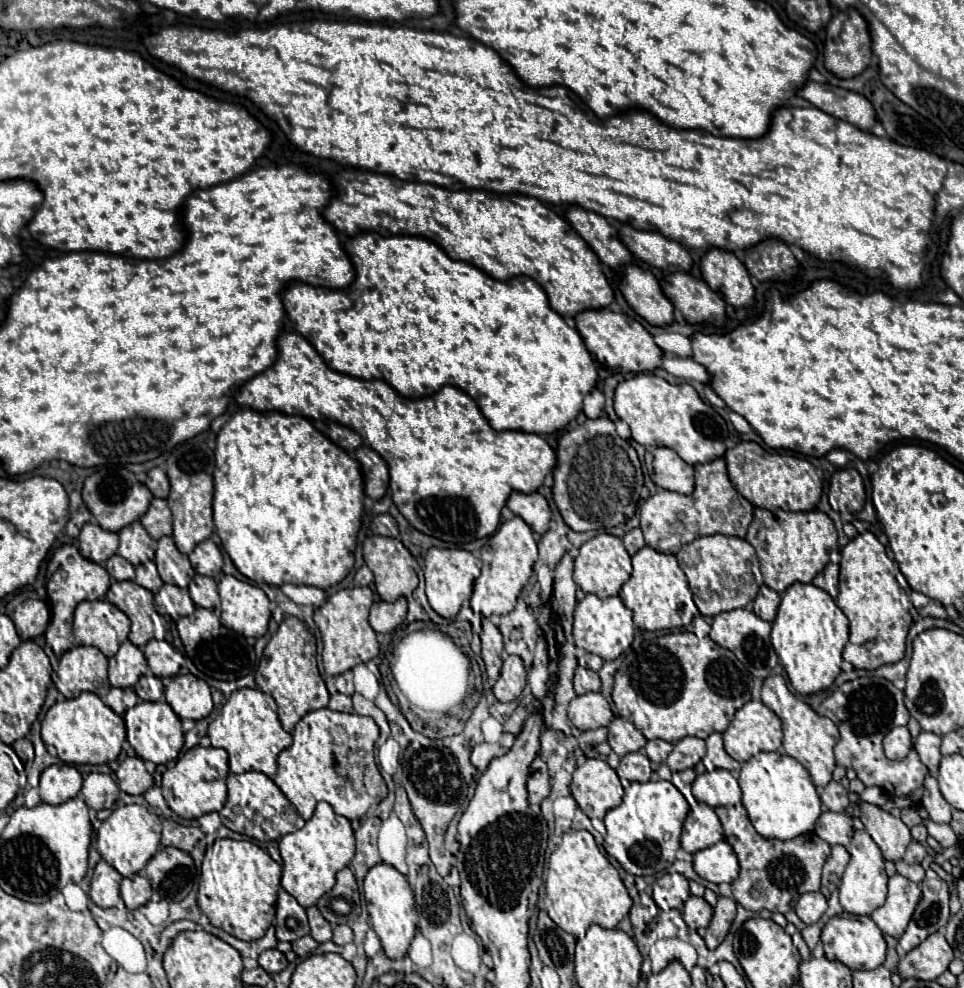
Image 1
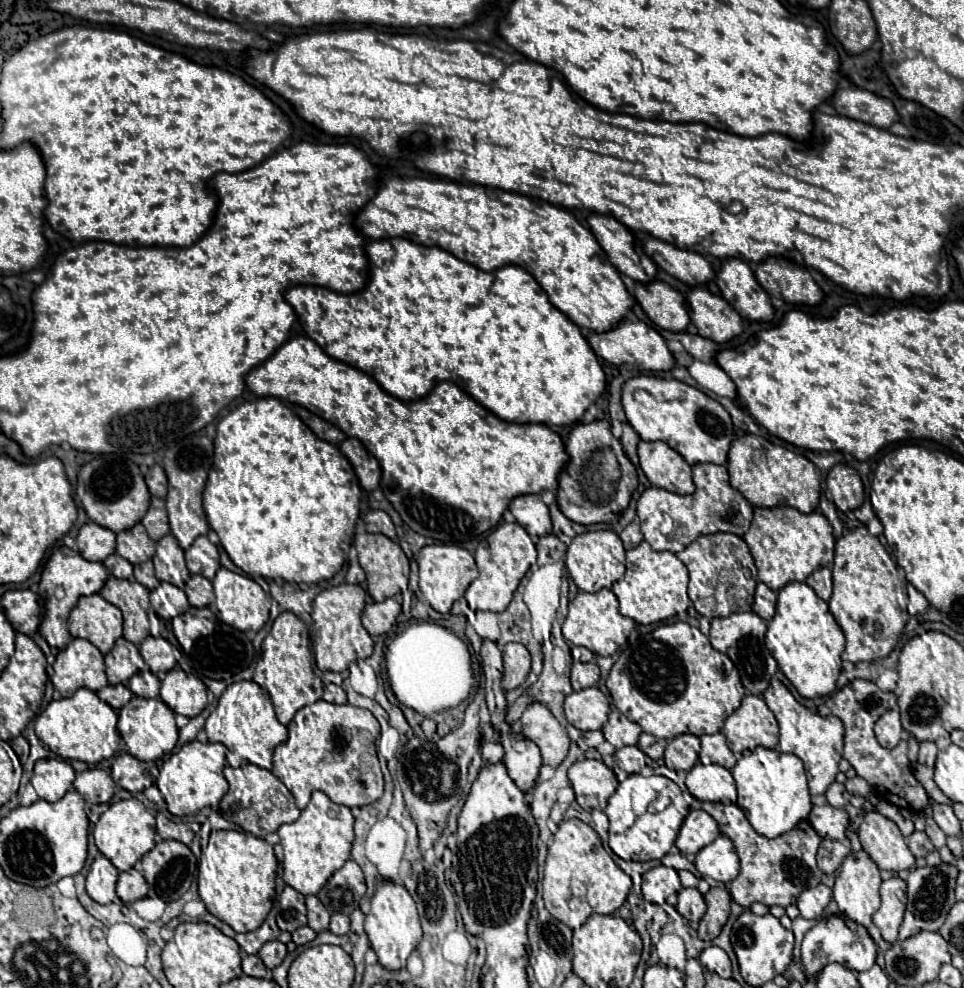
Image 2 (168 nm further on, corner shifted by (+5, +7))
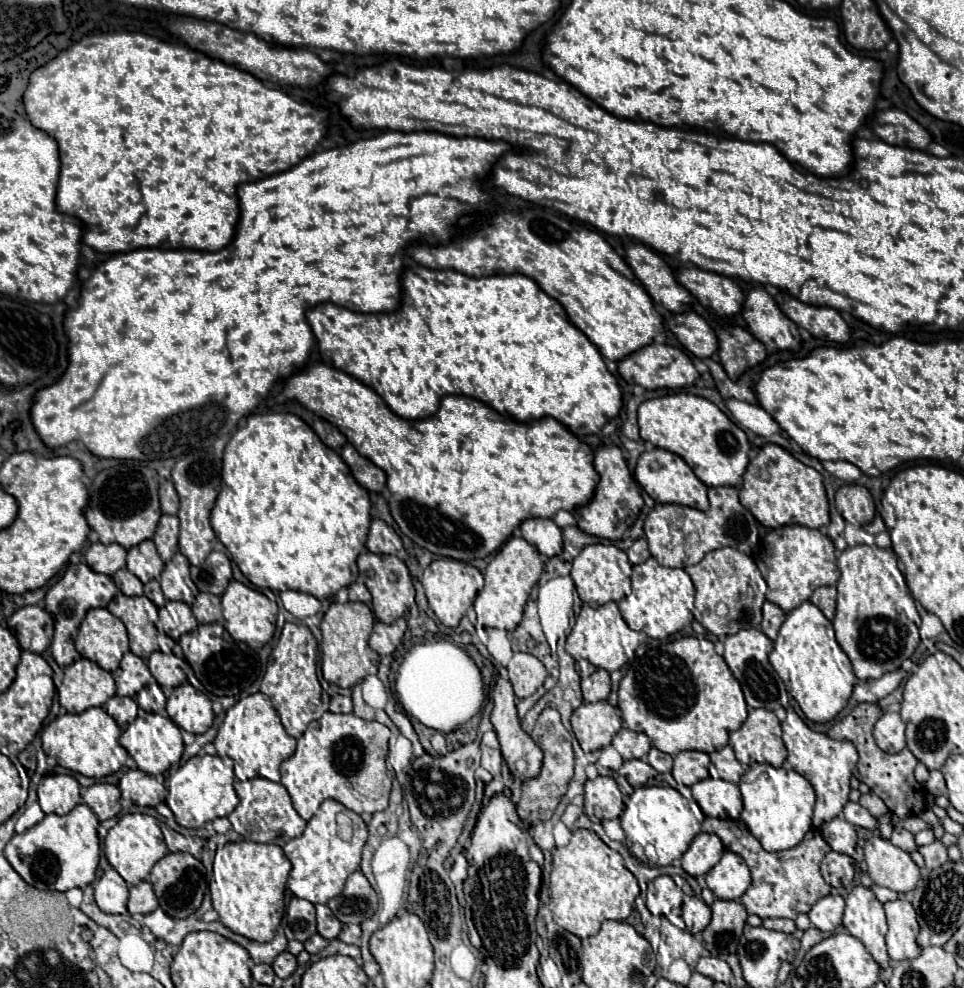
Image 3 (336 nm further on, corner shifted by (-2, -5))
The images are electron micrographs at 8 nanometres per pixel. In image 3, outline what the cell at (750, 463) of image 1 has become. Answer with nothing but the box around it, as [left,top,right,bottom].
[740,444,828,528]

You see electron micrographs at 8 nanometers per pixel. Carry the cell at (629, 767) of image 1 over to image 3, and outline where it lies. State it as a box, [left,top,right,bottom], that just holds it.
[618,760,659,788]

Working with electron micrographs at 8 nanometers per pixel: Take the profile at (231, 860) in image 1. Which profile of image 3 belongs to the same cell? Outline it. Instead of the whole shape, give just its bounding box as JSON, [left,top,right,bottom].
[210,840,290,942]

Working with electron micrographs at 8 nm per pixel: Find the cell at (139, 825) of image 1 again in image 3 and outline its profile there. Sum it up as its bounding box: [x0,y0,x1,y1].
[104,814,168,886]

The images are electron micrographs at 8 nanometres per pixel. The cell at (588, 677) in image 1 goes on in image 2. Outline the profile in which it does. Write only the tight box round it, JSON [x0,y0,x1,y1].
[571,662,599,690]

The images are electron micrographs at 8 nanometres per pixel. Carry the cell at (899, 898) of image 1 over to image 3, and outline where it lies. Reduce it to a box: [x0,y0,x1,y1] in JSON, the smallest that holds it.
[884,900,920,960]

